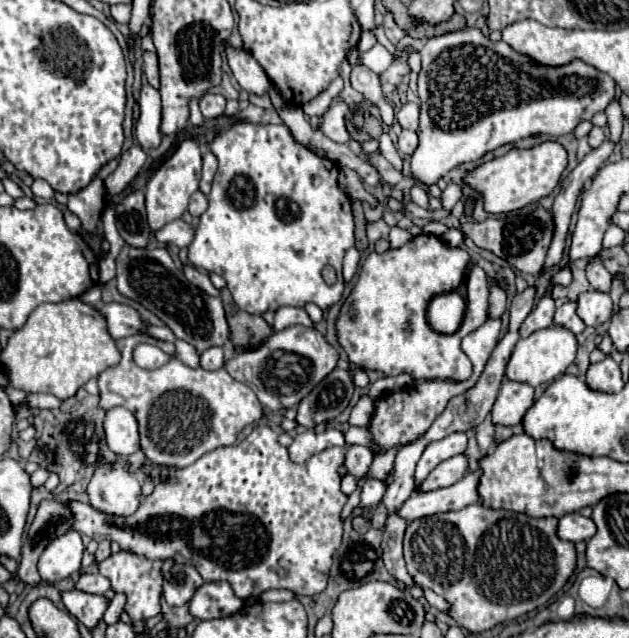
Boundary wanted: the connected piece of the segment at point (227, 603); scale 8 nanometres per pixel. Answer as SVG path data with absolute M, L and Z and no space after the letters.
M206 582L190 600L190 614L198 620L226 618L238 612L244 602L234 596L228 582Z

